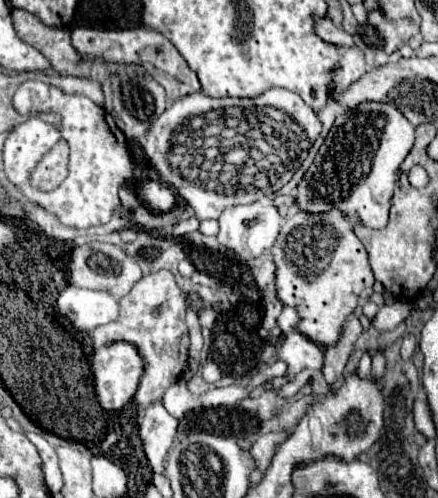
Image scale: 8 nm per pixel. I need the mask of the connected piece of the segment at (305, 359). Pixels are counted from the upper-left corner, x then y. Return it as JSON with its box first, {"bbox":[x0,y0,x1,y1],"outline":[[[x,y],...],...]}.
{"bbox":[276,307,324,381],"outline":[[[286,307],[278,319],[278,327],[282,329],[282,339],[276,349],[276,359],[284,361],[288,365],[286,377],[290,381],[294,381],[296,373],[300,373],[304,369],[322,369],[322,363],[324,363],[320,345],[316,345],[314,341],[304,337],[294,327],[296,321],[298,321],[298,313],[296,313],[296,309],[290,309],[290,307]]]}

